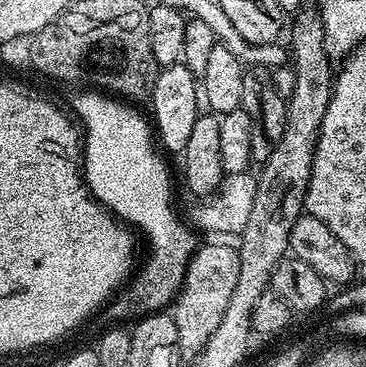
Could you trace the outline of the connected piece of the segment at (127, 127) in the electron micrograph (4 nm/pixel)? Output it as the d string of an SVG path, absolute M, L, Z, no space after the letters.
M101 91L74 93L77 94L73 97L73 109L81 116L80 124L83 129L85 124L86 129L83 133L83 176L90 194L138 234L141 232L149 244L149 254L141 270L139 265L106 308L109 323L136 323L143 317L168 310L177 300L177 294L185 286L187 267L199 248L198 234L173 206L173 185L169 182L166 158L155 144L146 114L144 117L137 110L140 108Z

